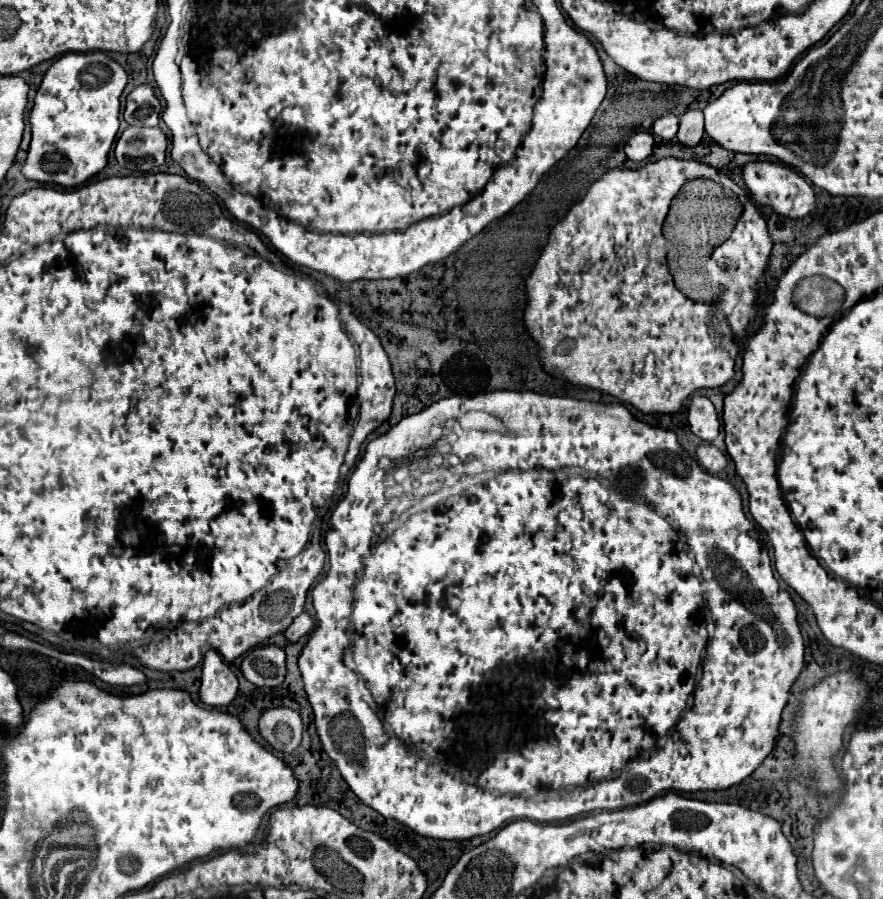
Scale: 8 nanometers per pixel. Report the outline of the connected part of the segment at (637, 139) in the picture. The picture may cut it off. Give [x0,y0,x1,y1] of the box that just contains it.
[625,132,653,162]

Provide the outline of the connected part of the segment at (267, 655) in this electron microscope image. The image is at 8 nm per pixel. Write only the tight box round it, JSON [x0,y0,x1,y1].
[241,644,285,686]

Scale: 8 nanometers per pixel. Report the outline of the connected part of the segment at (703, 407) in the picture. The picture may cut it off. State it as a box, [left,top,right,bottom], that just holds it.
[689,396,719,442]

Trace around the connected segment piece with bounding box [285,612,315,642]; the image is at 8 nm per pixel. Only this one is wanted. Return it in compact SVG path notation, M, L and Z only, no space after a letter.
M303 612L303 614L297 616L297 620L293 620L293 624L285 630L285 636L287 636L289 642L297 642L301 636L309 634L313 628L315 628L313 618L311 618L307 612Z

